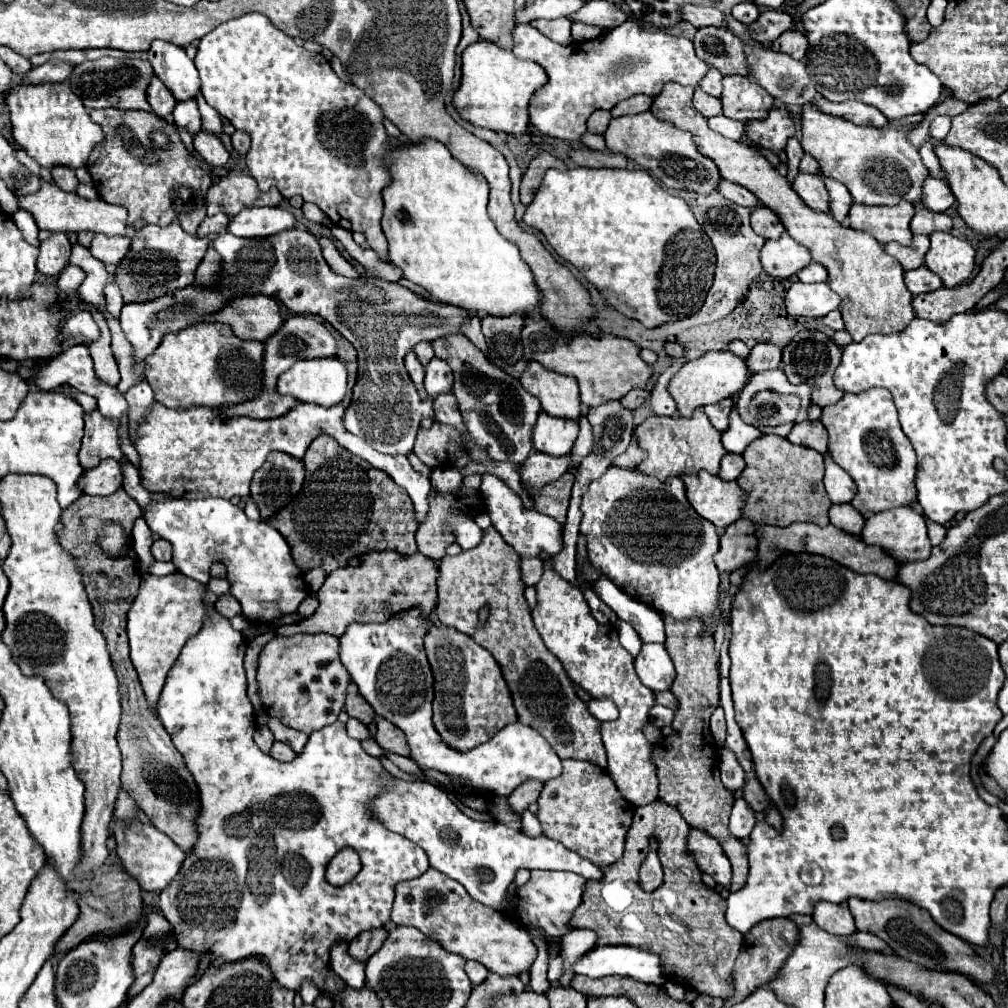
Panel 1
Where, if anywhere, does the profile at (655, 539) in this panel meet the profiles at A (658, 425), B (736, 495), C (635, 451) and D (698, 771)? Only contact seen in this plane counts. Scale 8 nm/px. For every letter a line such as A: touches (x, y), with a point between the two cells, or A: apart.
A: touches (656, 477)
B: touches (695, 509)
C: touches (624, 468)
D: touches (684, 620)

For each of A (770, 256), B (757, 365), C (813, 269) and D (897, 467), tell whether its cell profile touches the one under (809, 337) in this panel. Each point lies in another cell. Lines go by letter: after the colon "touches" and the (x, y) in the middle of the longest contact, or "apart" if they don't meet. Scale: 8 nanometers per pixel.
A: apart
B: touches (781, 358)
C: apart
D: touches (835, 402)

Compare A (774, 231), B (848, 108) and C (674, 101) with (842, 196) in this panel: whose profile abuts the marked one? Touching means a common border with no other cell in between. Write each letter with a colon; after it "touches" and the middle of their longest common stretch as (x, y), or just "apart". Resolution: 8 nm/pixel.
A: apart
B: apart
C: touches (837, 220)

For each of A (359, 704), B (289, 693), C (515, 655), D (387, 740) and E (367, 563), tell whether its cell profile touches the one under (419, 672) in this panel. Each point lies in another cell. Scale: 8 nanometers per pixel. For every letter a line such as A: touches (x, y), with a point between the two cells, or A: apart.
A: touches (364, 697)
B: touches (341, 661)
C: touches (542, 736)
D: touches (399, 729)
E: touches (385, 621)

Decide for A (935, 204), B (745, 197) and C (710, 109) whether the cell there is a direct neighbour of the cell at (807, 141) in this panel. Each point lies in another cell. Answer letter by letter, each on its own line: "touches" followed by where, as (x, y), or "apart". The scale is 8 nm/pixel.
A: touches (921, 189)
B: apart
C: apart

